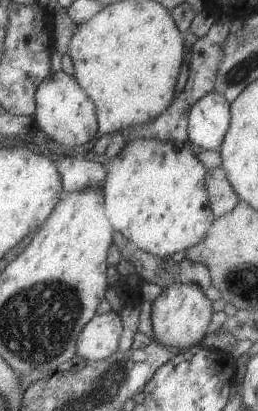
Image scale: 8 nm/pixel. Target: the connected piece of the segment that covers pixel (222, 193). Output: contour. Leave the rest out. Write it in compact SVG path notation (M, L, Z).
M221 166L206 170L204 186L206 186L206 192L208 192L210 210L215 218L232 210L238 204L239 198L236 196L236 192L232 190L232 186L230 186Z

